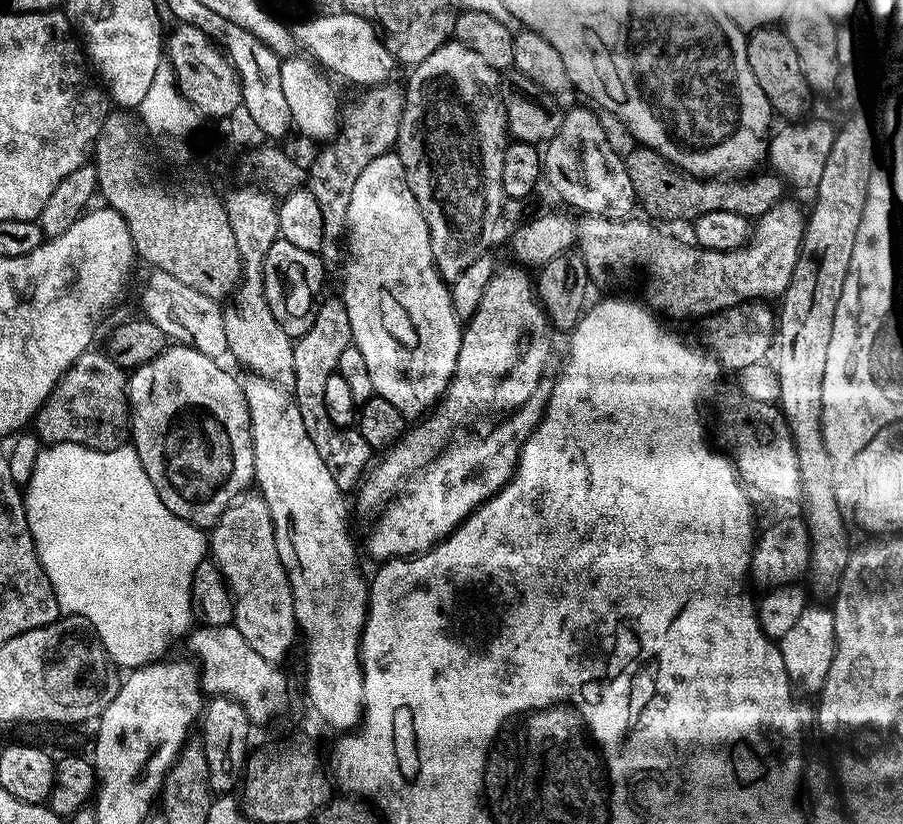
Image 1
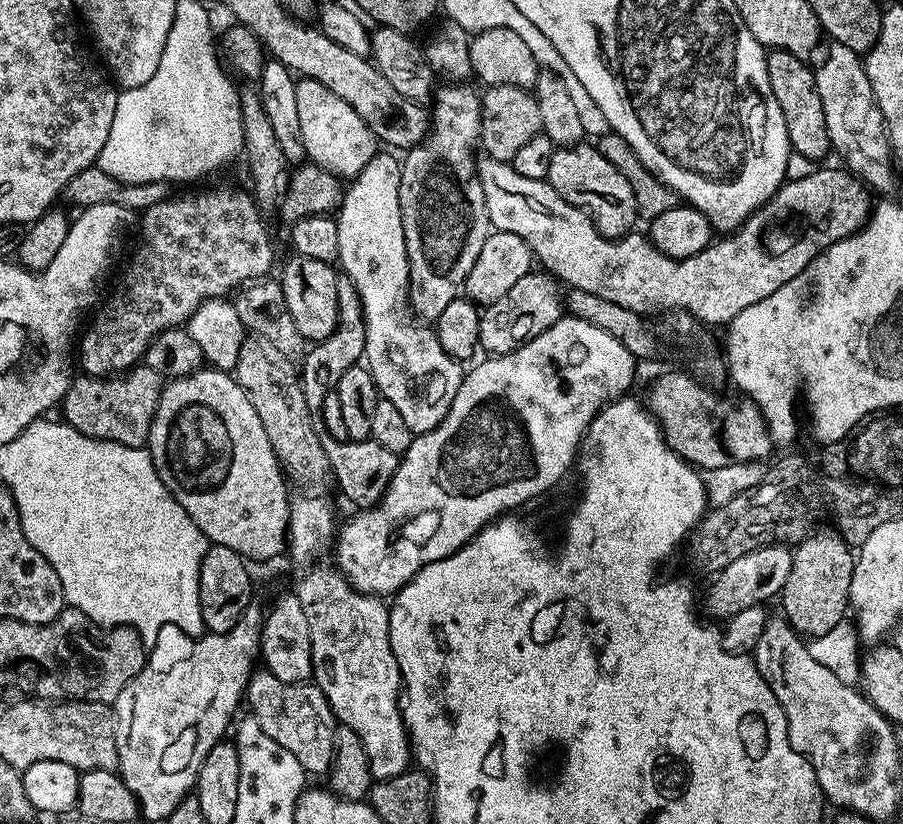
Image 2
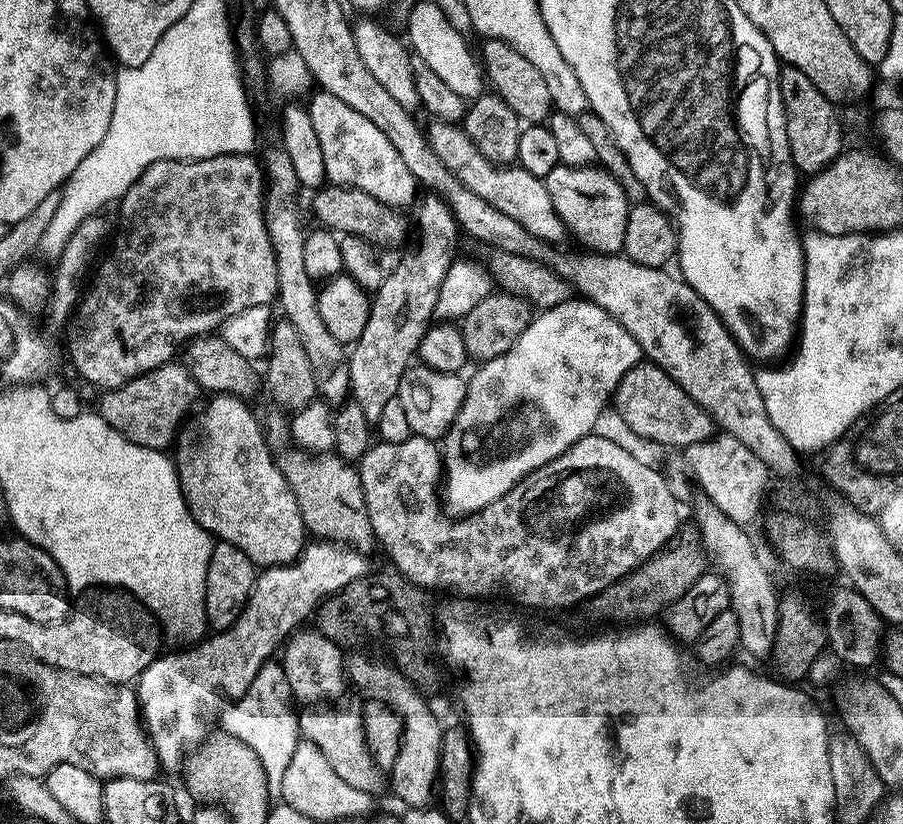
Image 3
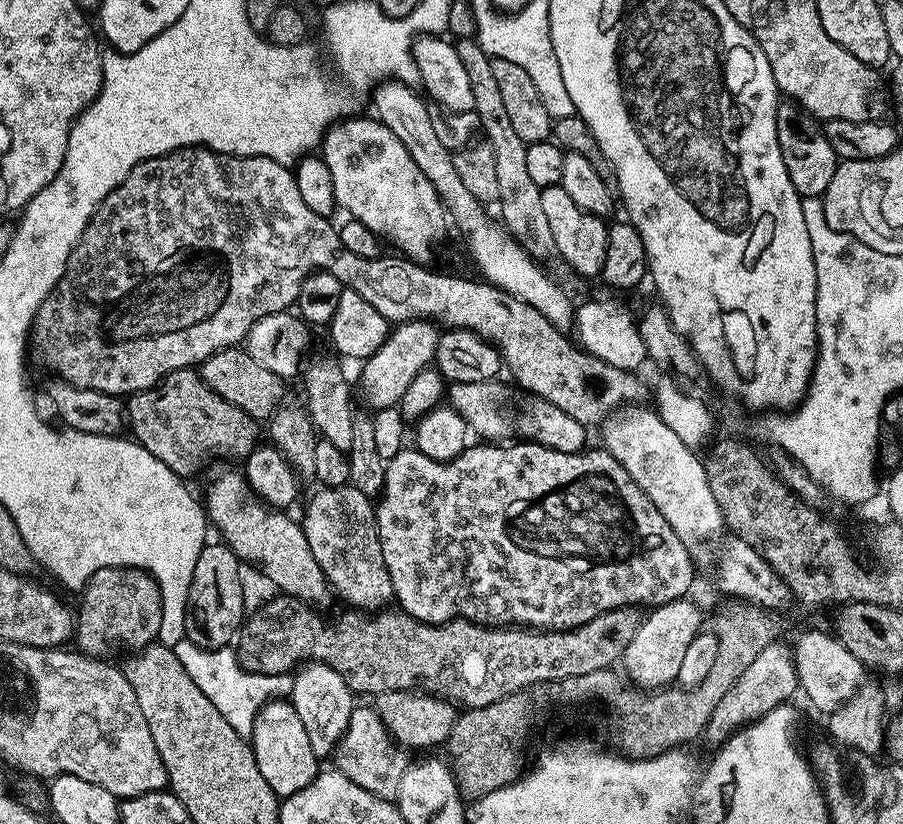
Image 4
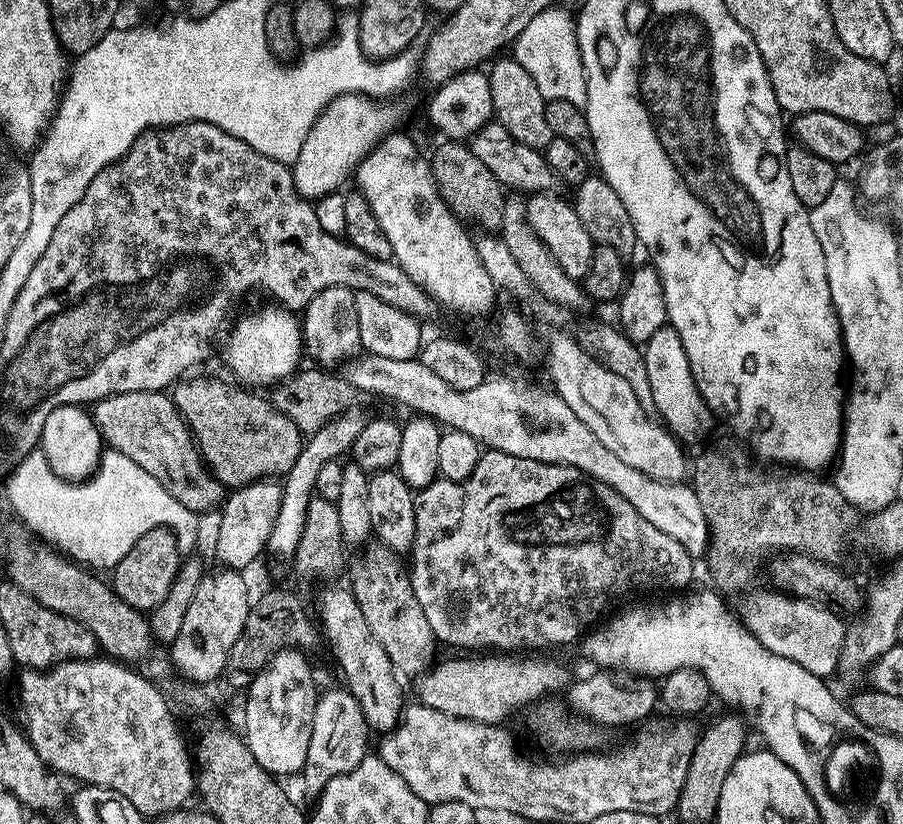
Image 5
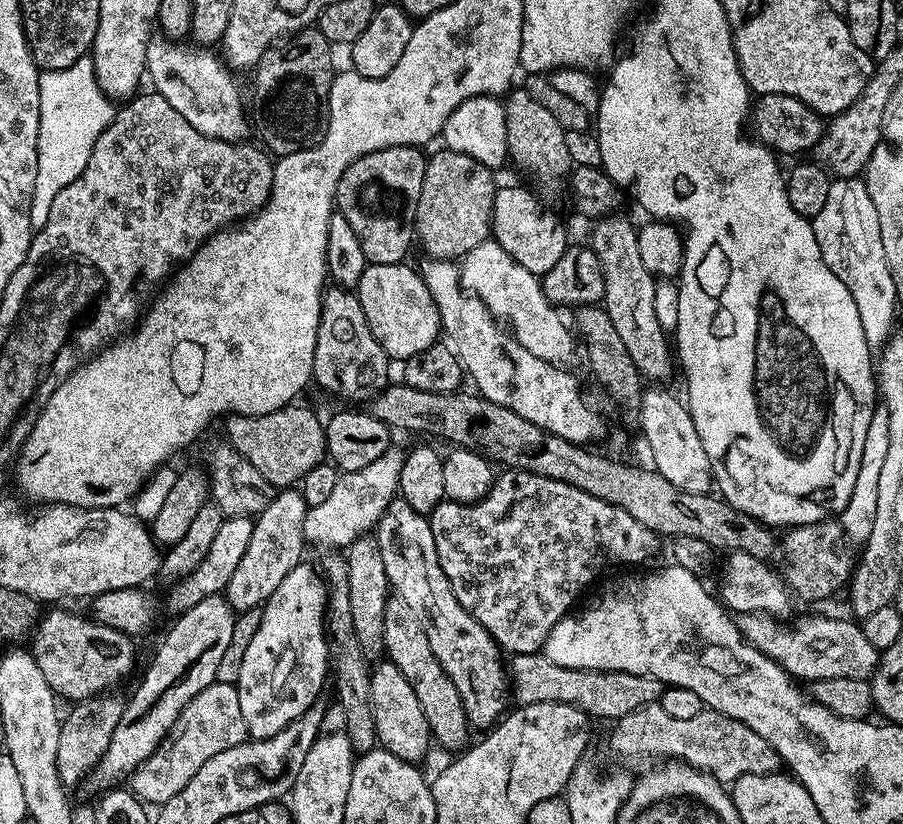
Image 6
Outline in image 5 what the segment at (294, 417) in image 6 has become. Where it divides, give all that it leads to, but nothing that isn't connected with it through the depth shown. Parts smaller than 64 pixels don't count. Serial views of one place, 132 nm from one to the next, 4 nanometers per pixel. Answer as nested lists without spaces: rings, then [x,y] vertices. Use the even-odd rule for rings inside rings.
[[[186,379],[171,389],[172,403],[192,429],[205,465],[221,484],[239,486],[288,473],[300,453],[302,434],[286,414],[273,406],[271,399],[264,397],[263,400],[252,393],[255,391],[240,386],[195,384]]]

